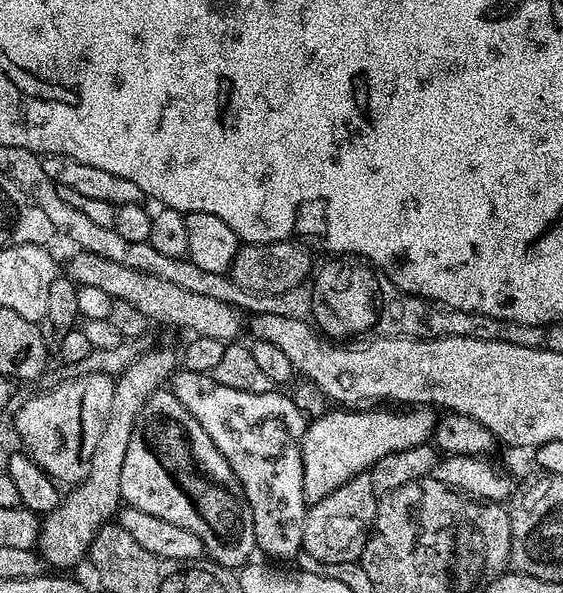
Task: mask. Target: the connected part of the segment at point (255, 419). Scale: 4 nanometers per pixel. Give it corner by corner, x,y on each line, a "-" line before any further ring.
187,368
175,371
174,375
171,376
168,381
168,388
169,391
174,393
174,397
184,406
184,410
188,410
188,414
192,414
192,418
196,418
196,422
200,422
200,426
204,426
204,434
208,434
208,438
212,438
212,442
216,442
216,450
220,450
220,454
224,454
228,466
234,471
236,478
242,484
246,501
252,510
252,518
254,519
255,549
257,549
259,553
267,552
270,556
297,557
298,553
303,551
302,527
306,521
306,513
308,511
308,499
306,500
306,492
308,496
308,472
307,469
302,466
302,436
306,432
307,417
302,417
301,410
282,393
285,391
271,390
264,394
248,394
248,390
232,390
228,386
220,386
214,381
213,375
205,372
193,372

